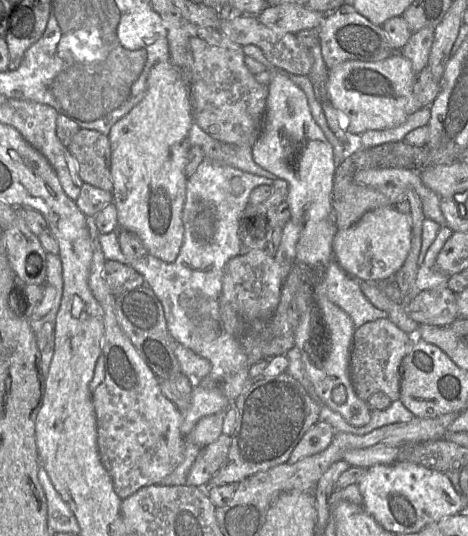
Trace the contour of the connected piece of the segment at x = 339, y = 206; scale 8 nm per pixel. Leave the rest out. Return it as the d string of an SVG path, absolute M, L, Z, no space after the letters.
M353 182L339 200L333 200L335 224L338 230L349 228L366 212L390 205L390 200L378 190Z

